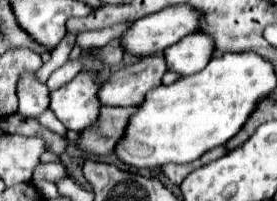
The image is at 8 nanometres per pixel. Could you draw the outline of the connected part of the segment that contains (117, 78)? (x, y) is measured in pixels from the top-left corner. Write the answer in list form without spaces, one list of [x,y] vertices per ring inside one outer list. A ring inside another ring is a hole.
[[[147,55],[137,63],[123,67],[113,73],[109,81],[103,83],[99,99],[103,105],[131,107],[141,105],[147,91],[161,85],[163,75],[167,73],[167,63],[163,55]]]

